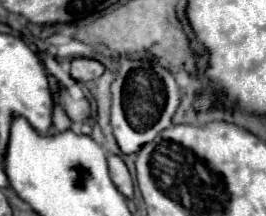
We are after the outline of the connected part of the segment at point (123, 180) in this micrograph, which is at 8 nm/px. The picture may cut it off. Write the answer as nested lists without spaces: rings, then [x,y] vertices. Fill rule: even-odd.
[[[108,155],[108,169],[110,169],[110,177],[112,177],[114,185],[120,189],[120,193],[124,197],[132,197],[132,179],[130,179],[130,173],[128,173],[124,161],[118,155]]]

